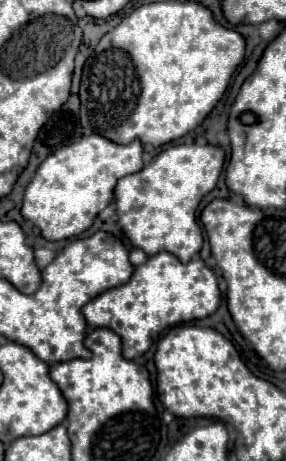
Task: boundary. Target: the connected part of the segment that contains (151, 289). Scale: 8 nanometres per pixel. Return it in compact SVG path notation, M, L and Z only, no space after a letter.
M158 252L144 264L136 266L132 278L126 284L102 292L90 300L82 312L88 320L88 326L114 330L122 338L124 358L134 360L142 356L166 328L210 316L216 312L220 300L222 294L216 272L208 268L204 260L192 260L184 264L168 252Z

